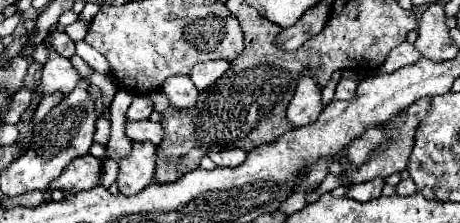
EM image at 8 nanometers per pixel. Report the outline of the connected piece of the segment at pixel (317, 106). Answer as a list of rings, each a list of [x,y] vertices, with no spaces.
[[[302,77],[298,79],[294,97],[288,105],[288,119],[296,125],[308,125],[314,123],[318,119],[318,115],[322,113],[324,103],[322,103],[322,89],[318,87],[318,81],[314,77]]]

